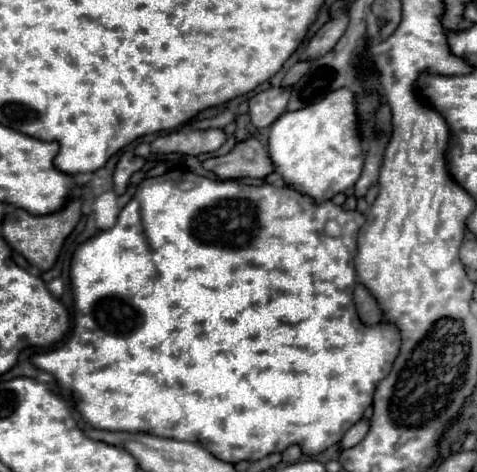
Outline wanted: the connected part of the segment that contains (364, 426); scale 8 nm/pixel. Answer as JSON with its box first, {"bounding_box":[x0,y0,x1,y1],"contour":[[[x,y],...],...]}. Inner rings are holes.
{"bounding_box":[341,420,369,448],"contour":[[[359,420],[359,422],[357,422],[351,430],[347,430],[347,434],[343,436],[343,440],[341,440],[343,448],[351,448],[351,446],[359,444],[359,442],[365,438],[367,432],[369,432],[369,420]]]}

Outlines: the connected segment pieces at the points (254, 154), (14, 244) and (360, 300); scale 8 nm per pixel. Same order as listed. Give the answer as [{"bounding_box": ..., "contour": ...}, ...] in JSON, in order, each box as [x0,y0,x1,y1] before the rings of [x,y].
[{"bounding_box":[203,138,275,178],"contour":[[[247,138],[237,142],[235,148],[217,158],[209,158],[203,162],[203,168],[213,172],[219,178],[259,178],[275,172],[275,164],[267,152],[267,148],[257,138]]]},{"bounding_box":[1,198,81,270],"contour":[[[73,198],[61,212],[47,214],[47,216],[33,216],[21,208],[9,206],[5,220],[1,224],[1,230],[3,230],[3,236],[13,250],[17,250],[25,258],[29,258],[35,268],[49,270],[57,262],[57,256],[61,252],[65,238],[75,230],[79,220],[81,220],[81,200],[79,198]]]},{"bounding_box":[355,284,381,326],"contour":[[[363,284],[355,286],[355,306],[359,306],[359,316],[363,318],[363,322],[367,322],[369,326],[379,324],[379,320],[381,320],[379,304],[377,304],[375,296]]]}]

